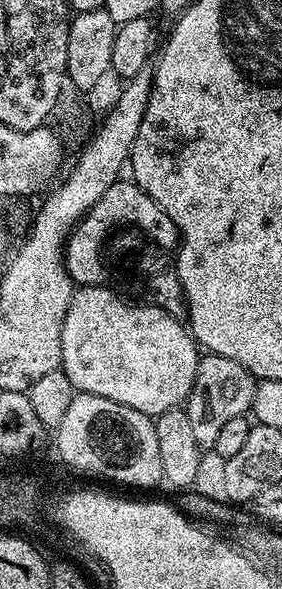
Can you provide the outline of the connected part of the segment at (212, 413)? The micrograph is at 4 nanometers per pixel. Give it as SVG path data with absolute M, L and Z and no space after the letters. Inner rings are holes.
M205 353L201 357L186 403L190 429L194 432L194 440L201 451L208 452L215 447L218 432L222 432L222 427L228 421L243 418L251 411L256 384L257 379L246 368L242 368L242 364L226 360L226 356Z

